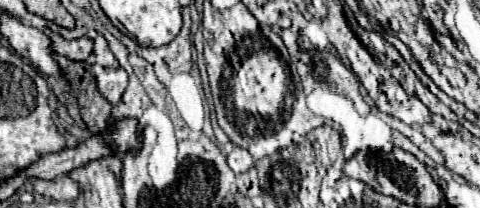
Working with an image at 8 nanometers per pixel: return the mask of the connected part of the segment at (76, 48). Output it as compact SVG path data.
M48 27L44 29L44 33L50 37L52 41L52 51L58 55L64 55L70 61L86 61L88 55L92 53L92 41L88 37L82 39L74 39L74 41L66 41L62 39L58 33L50 31Z

